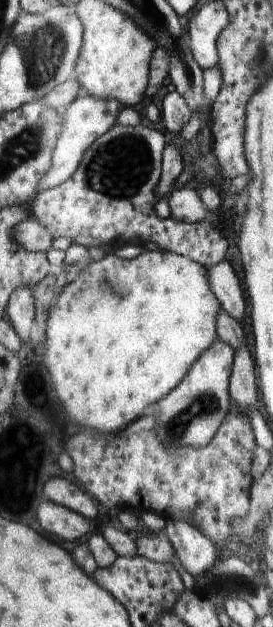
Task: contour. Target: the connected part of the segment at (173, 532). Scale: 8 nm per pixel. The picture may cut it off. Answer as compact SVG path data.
M168 518L164 530L182 566L193 577L204 574L221 555L214 544L188 521Z

